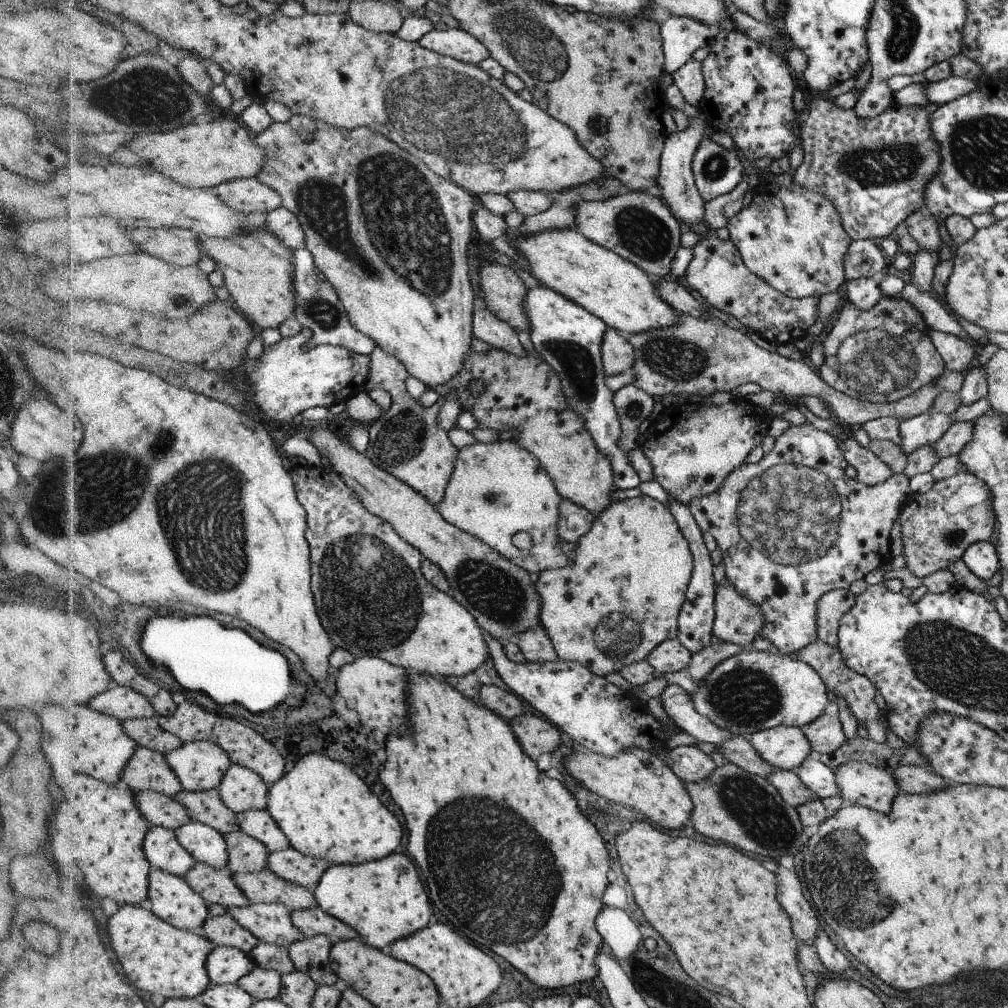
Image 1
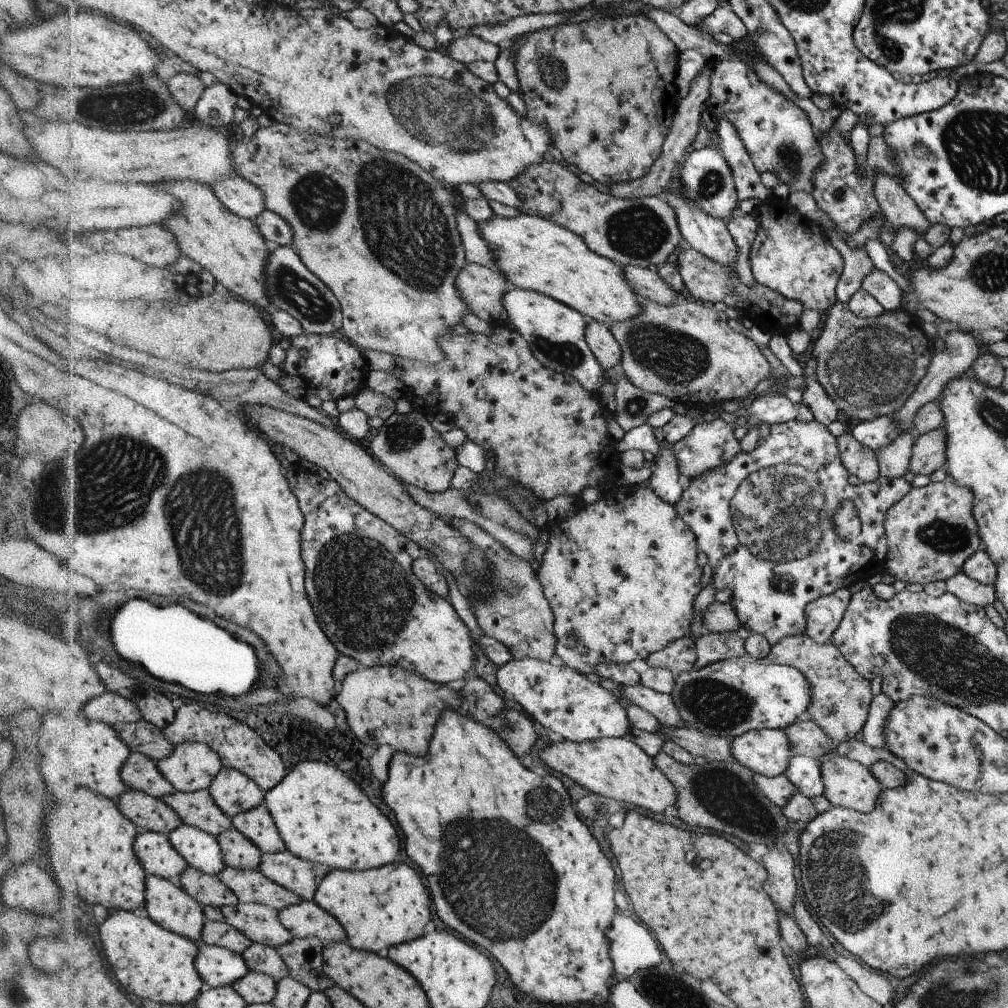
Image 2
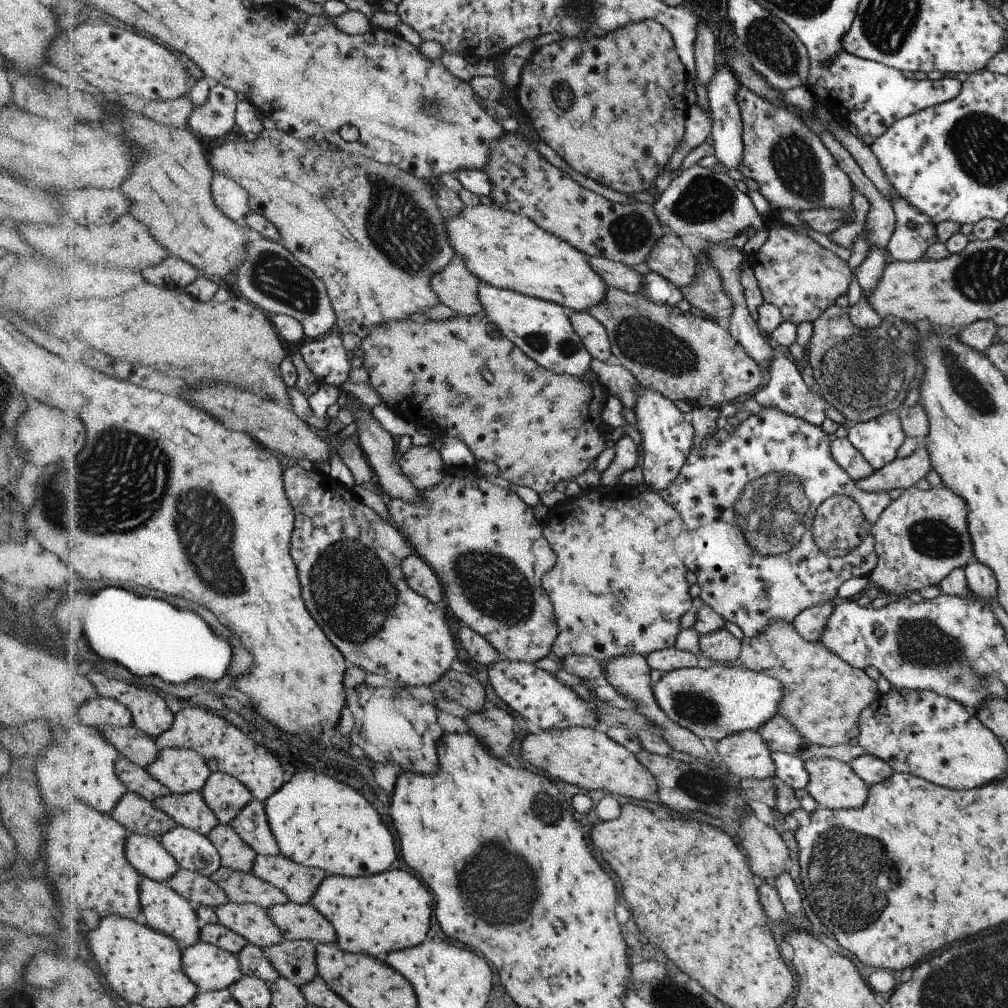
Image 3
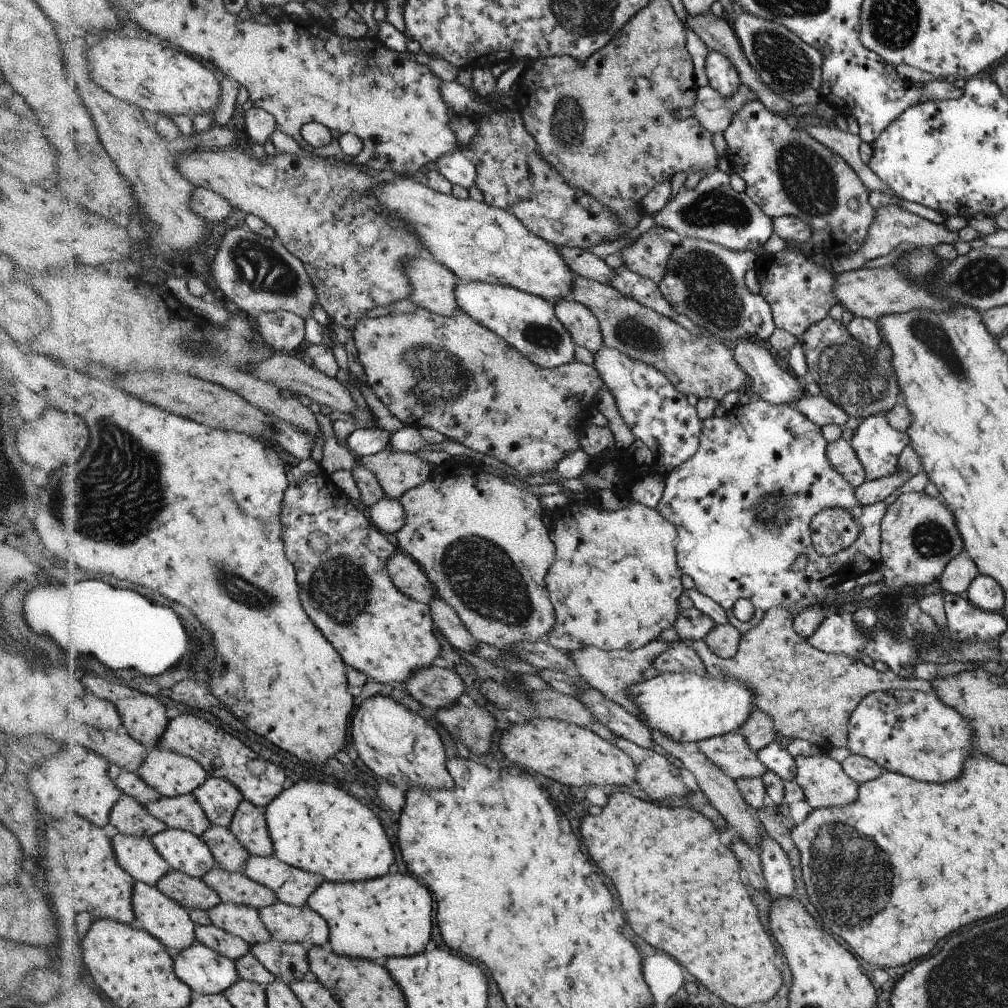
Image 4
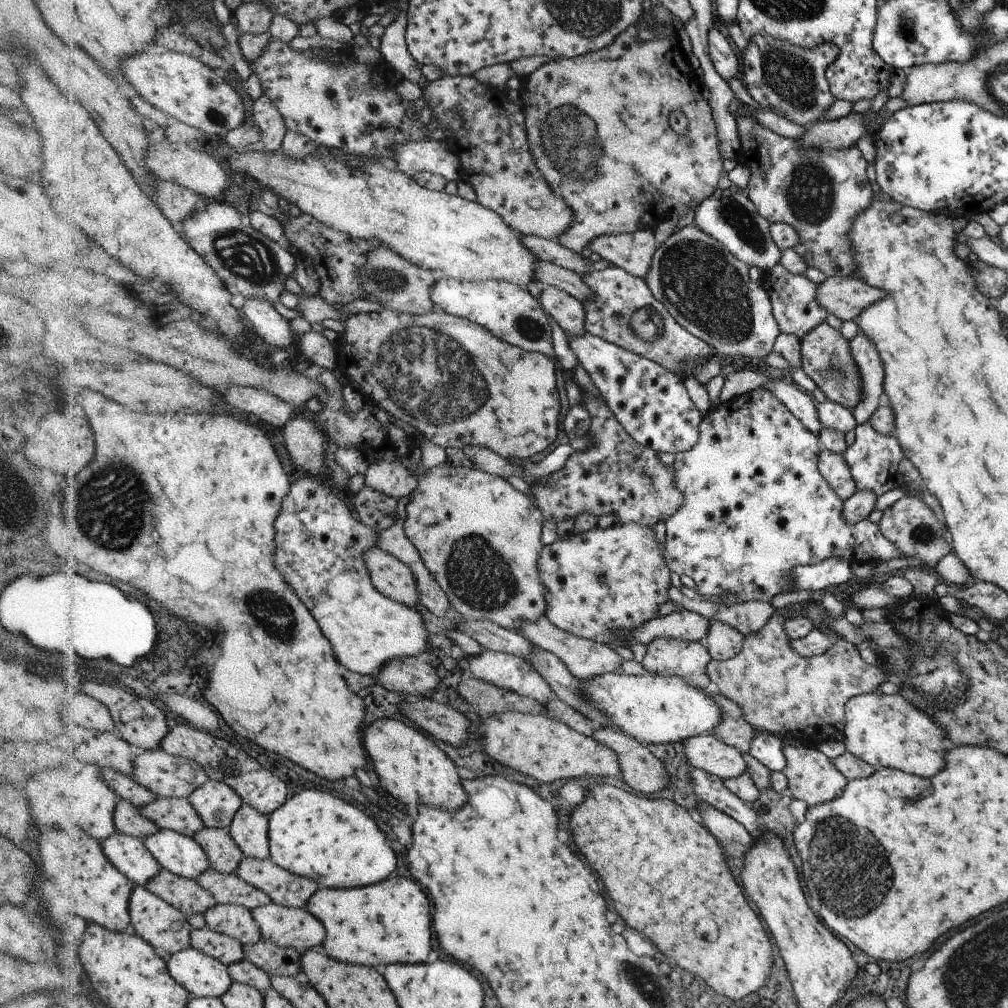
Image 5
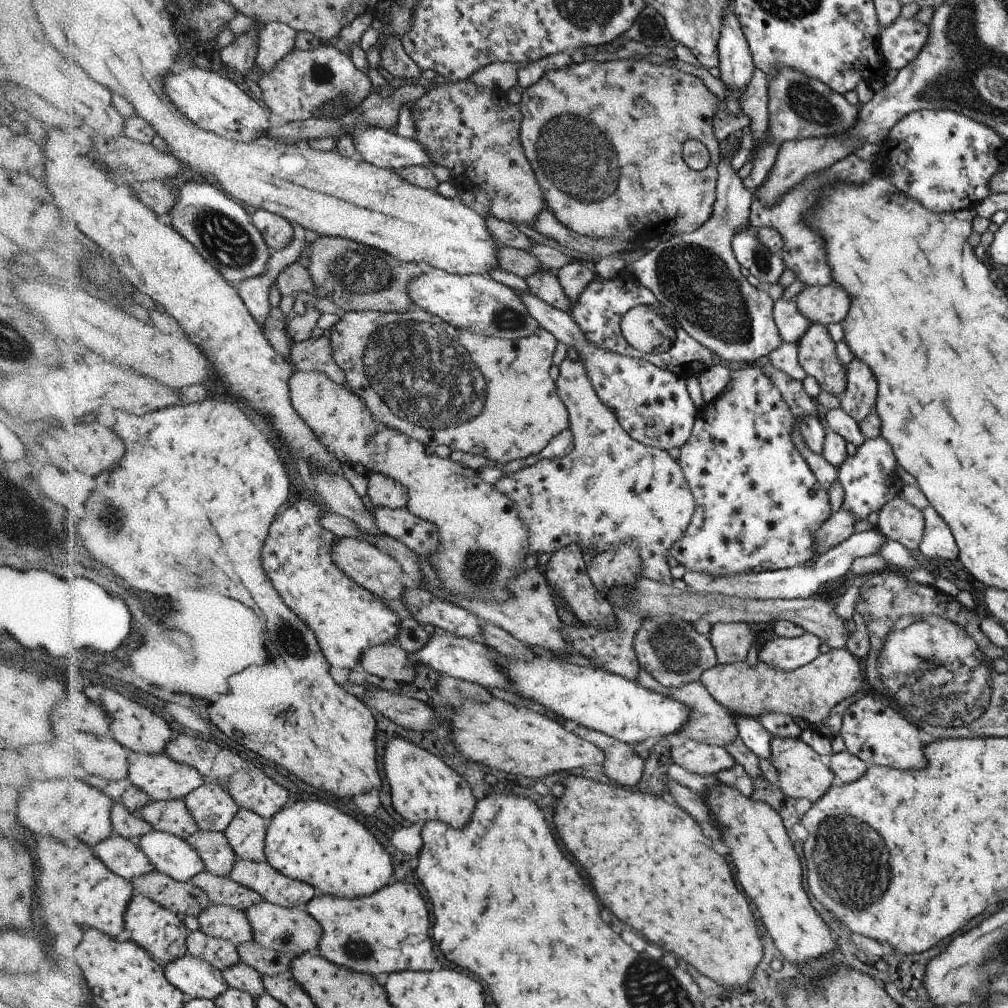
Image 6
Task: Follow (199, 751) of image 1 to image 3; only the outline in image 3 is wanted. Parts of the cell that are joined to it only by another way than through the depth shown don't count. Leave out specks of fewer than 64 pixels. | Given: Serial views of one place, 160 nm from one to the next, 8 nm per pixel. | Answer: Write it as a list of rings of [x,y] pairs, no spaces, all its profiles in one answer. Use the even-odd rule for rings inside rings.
[[[179,747],[162,751],[162,756],[148,770],[177,794],[203,791],[214,774],[213,767],[198,750]]]

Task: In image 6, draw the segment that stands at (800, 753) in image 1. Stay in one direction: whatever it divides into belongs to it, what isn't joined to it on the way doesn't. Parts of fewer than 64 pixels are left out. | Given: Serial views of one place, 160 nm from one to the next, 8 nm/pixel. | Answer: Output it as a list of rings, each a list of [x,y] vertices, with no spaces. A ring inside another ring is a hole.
[[[687,740],[682,746],[672,747],[670,754],[674,763],[678,763],[684,770],[699,774],[700,776],[717,775],[736,764],[733,755],[725,747],[709,745],[693,740]]]

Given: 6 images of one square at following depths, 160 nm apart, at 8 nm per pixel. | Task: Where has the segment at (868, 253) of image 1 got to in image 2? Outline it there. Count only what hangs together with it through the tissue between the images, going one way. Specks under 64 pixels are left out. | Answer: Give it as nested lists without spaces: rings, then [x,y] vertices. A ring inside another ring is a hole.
[[[825,230],[826,238],[839,250],[844,259],[844,272],[836,288],[837,300],[847,303],[861,288],[864,277],[874,268],[865,247],[851,249],[848,243],[834,230]]]

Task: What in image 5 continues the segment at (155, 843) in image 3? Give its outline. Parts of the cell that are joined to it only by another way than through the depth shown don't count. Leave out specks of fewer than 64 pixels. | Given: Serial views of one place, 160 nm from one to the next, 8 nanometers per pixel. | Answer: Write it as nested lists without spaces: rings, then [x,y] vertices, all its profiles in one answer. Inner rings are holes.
[[[118,832],[102,843],[108,858],[136,885],[146,887],[164,869],[141,838]]]

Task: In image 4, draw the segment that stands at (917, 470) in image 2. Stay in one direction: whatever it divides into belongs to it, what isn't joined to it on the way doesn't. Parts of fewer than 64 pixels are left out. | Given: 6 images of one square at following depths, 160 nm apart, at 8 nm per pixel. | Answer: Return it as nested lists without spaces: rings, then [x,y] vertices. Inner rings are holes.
[[[899,470],[895,475],[864,481],[856,490],[856,500],[861,505],[873,505],[886,500],[894,490],[902,486],[912,475],[904,470]]]

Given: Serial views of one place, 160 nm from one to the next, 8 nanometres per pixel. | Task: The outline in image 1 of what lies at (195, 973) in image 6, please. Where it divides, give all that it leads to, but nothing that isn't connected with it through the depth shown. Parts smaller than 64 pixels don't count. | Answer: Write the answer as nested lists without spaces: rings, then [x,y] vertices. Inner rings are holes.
[[[217,947],[208,966],[214,986],[237,984],[258,968],[252,954],[235,947]]]

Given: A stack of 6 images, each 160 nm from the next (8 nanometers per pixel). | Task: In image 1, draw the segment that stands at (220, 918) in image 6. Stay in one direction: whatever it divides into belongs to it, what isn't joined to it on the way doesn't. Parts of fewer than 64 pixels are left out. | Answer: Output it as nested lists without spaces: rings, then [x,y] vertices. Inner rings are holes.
[[[252,903],[248,907],[233,907],[227,912],[263,943],[290,948],[307,938],[294,923],[292,910],[281,903]]]

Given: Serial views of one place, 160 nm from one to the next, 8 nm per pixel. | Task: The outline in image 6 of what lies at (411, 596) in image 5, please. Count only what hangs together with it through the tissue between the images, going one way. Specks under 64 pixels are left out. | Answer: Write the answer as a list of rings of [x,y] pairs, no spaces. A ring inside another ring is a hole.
[[[338,538],[338,542],[334,546],[334,560],[336,560],[336,566],[344,571],[348,577],[367,591],[375,594],[379,599],[399,599],[404,593],[404,586],[400,581],[403,572],[401,565],[393,556],[381,551],[376,545],[364,539]]]

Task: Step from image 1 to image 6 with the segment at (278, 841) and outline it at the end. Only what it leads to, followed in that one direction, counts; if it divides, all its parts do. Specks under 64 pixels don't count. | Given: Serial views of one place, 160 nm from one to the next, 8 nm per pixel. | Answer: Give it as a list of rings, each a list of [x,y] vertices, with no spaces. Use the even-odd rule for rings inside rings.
[[[241,809],[226,833],[240,859],[250,859],[256,862],[268,861],[269,826],[266,817],[256,811]]]

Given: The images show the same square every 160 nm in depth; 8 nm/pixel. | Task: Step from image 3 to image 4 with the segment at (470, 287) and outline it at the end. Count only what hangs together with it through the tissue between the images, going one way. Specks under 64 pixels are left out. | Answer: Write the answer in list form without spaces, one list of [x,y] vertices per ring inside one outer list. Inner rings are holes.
[[[426,250],[405,262],[406,276],[412,283],[413,293],[408,300],[416,308],[433,311],[434,314],[449,317],[458,308],[456,288],[461,284],[448,267],[436,262]]]

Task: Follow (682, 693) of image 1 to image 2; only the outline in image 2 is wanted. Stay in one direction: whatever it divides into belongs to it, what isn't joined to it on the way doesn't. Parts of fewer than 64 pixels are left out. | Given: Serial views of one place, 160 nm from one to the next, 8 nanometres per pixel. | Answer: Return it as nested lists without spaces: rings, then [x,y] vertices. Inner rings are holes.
[[[641,682],[634,686],[620,686],[618,692],[620,691],[634,706],[650,712],[664,728],[686,726],[669,694],[654,692]]]

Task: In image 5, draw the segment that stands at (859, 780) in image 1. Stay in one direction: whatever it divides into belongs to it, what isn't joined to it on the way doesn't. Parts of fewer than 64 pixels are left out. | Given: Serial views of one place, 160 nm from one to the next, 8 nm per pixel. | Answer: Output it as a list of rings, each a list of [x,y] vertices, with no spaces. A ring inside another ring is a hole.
[[[783,745],[786,764],[782,772],[788,781],[788,792],[793,799],[807,802],[808,806],[820,805],[840,797],[849,780],[833,765],[833,762],[819,749],[804,745]]]

